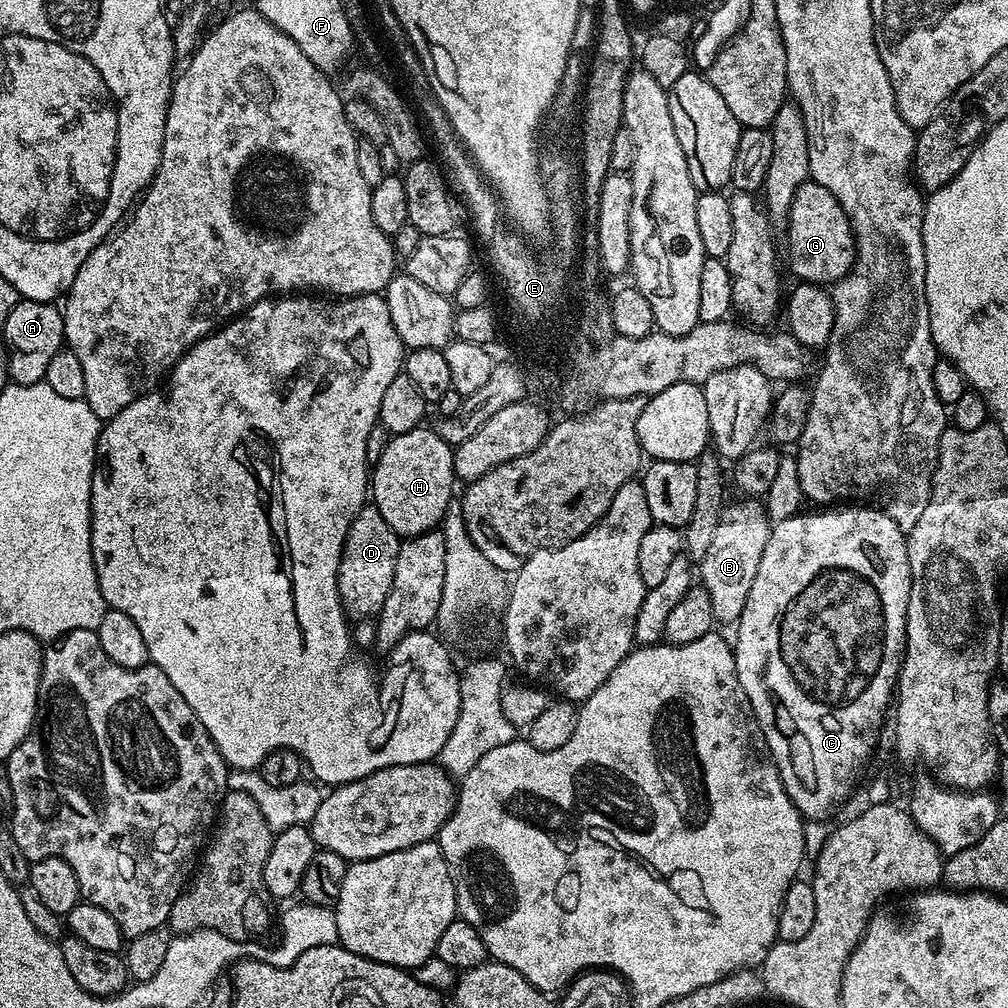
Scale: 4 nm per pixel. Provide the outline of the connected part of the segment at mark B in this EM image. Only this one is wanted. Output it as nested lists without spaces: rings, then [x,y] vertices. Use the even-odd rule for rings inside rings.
[[[740,498],[737,504],[729,503],[723,509],[722,519],[714,539],[710,542],[710,550],[706,550],[704,559],[698,564],[698,580],[710,596],[713,606],[713,618],[721,624],[735,625],[746,606],[746,598],[750,598],[750,586],[754,586],[754,574],[758,574],[758,562],[762,562],[762,550],[766,550],[766,542],[770,531],[770,520],[764,517],[764,508],[756,498]]]

